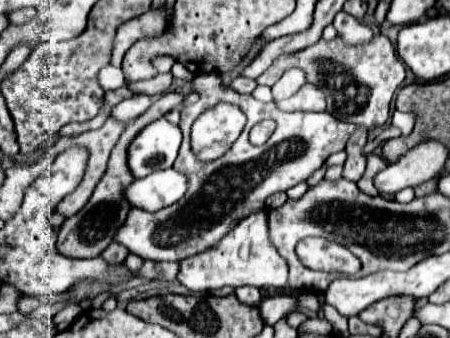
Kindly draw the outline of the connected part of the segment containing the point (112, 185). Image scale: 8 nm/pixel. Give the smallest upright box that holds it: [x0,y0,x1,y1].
[57,93,183,259]

